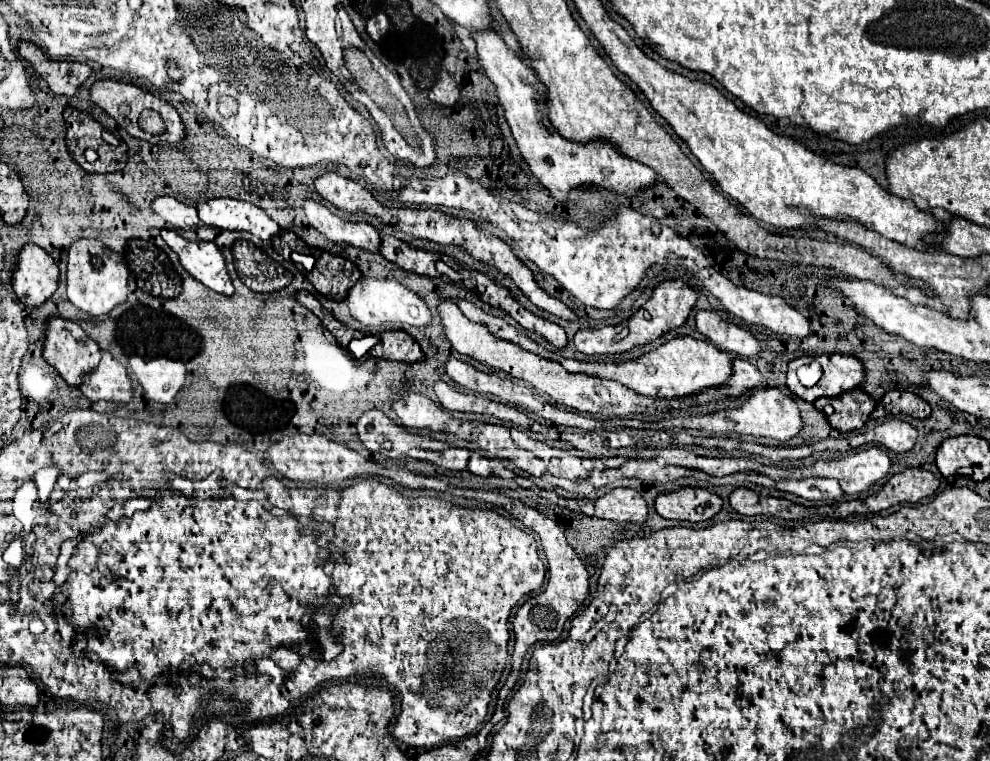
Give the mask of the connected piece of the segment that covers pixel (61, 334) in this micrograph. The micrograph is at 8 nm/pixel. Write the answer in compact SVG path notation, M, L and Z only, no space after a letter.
M51 318L47 324L47 340L45 340L43 356L51 366L57 368L57 372L65 378L67 384L79 388L85 382L85 376L97 368L101 360L101 348L93 338L89 338L81 330L79 324L71 320L63 320L63 318Z

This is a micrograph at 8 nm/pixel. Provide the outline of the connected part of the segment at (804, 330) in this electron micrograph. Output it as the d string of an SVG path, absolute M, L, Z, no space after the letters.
M721 276L721 280L717 278L717 282L709 280L709 292L721 300L721 304L725 306L725 310L729 310L733 316L741 318L747 324L755 324L755 326L765 326L775 334L787 334L787 336L797 336L797 338L805 338L809 336L809 320L797 312L795 308L787 306L787 302L781 296L765 296L757 290L747 290L743 286L735 286L731 280L727 280L725 276Z

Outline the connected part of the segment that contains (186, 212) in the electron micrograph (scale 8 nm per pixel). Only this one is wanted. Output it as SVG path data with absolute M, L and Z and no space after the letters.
M159 196L159 198L155 198L153 210L161 218L171 222L175 228L181 228L181 230L191 230L191 228L195 228L199 224L197 208L189 206L189 204L183 204L181 200L177 200L173 196Z

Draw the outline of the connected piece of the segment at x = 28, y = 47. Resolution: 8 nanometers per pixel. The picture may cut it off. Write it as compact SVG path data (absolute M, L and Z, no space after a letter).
M21 42L19 54L33 64L37 74L47 80L49 88L61 96L75 96L83 82L91 76L91 68L81 62L57 62L43 54L43 50L31 42Z

